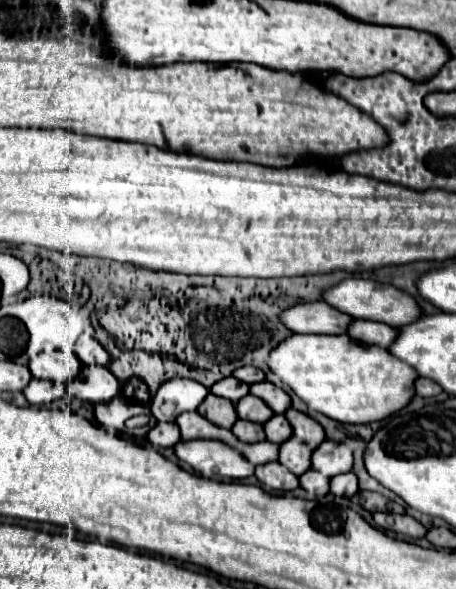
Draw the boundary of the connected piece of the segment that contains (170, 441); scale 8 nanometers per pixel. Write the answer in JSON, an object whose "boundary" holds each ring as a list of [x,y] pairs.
{"boundary":[[[156,423],[146,437],[156,447],[174,447],[180,441],[180,431],[176,423]]]}

